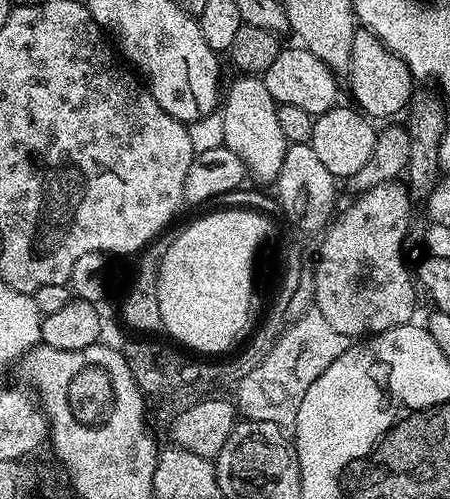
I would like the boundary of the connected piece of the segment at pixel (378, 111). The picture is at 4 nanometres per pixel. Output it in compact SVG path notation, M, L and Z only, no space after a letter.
M359 28L352 39L352 59L350 60L350 93L354 96L353 104L371 119L377 117L394 117L398 112L405 110L411 103L412 94L416 89L416 82L410 76L404 59L400 59L391 49L384 44L378 36L367 29Z

